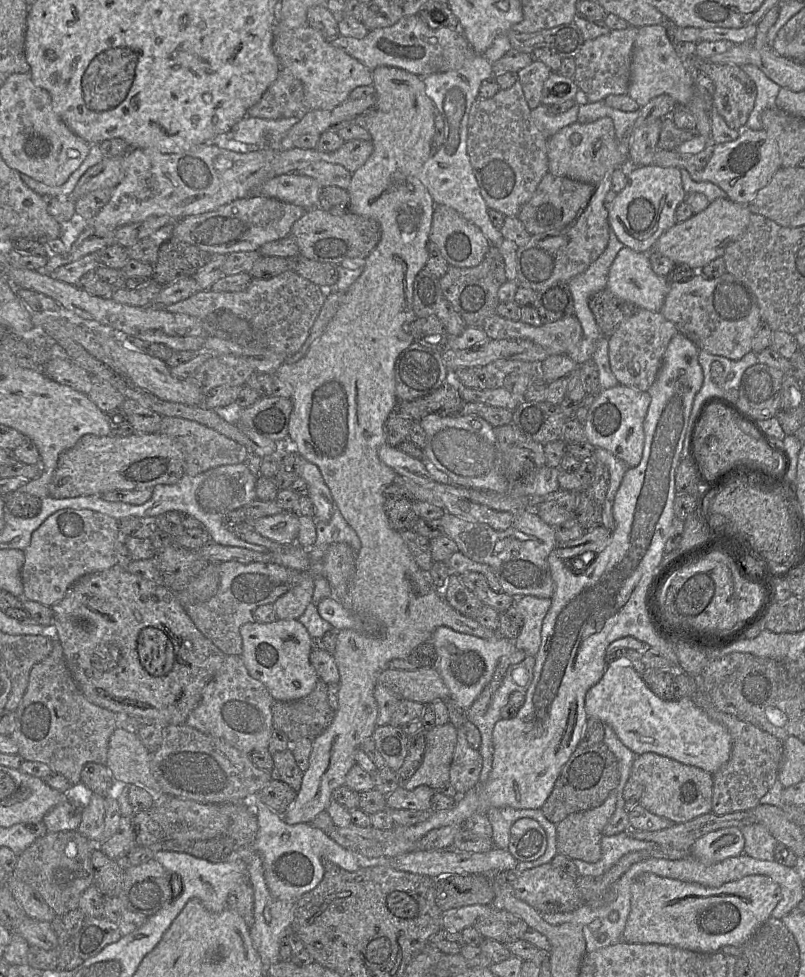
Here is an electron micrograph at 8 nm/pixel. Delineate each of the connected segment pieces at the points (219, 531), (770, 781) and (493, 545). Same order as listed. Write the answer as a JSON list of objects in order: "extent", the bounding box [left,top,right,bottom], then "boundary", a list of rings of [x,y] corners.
[{"extent":[66,463,268,552],"boundary":[[[245,463],[222,465],[211,468],[195,476],[184,475],[175,484],[158,484],[152,488],[151,498],[143,504],[132,505],[124,502],[111,502],[101,496],[90,496],[90,499],[70,500],[66,508],[90,509],[101,512],[116,520],[126,517],[158,517],[168,511],[187,513],[196,518],[210,537],[210,541],[222,546],[248,547],[257,552],[268,552],[267,548],[248,543],[240,539],[226,525],[226,516],[233,510],[241,508],[256,498],[255,485],[258,476],[250,472]]]},{"extent":[692,691,783,815],"boundary":[[[697,691],[692,699],[711,720],[725,727],[732,740],[732,749],[728,761],[712,774],[711,812],[715,815],[725,815],[754,809],[777,780],[783,755],[783,742],[754,725],[719,710],[703,691]]]},{"extent":[439,510,558,598],"boundary":[[[535,510],[516,512],[512,525],[504,531],[497,531],[485,523],[469,521],[448,512],[439,520],[444,536],[455,541],[462,554],[491,568],[503,593],[513,597],[531,595],[538,598],[551,598],[553,596],[554,582],[547,558],[558,544],[555,527],[545,523]]]}]

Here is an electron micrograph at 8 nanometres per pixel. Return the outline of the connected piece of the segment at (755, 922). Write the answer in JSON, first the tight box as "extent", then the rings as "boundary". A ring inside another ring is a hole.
{"extent":[622,873,781,953],"boundary":[[[644,873],[631,886],[631,910],[622,942],[662,944],[702,953],[722,951],[726,946],[743,947],[781,899],[780,886],[763,875],[713,888]]]}

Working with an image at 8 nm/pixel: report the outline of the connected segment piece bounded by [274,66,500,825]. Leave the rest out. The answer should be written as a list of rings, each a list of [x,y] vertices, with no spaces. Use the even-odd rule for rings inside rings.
[[[390,66],[375,68],[372,76],[377,105],[367,118],[365,128],[371,135],[374,149],[367,161],[352,173],[347,191],[350,211],[378,222],[380,240],[366,257],[361,275],[345,291],[343,302],[324,332],[301,359],[291,364],[283,363],[274,377],[292,387],[293,410],[289,418],[288,436],[293,449],[318,467],[336,507],[361,542],[349,591],[340,601],[355,614],[377,619],[385,627],[385,634],[369,638],[354,630],[338,631],[333,653],[340,674],[338,708],[329,727],[313,740],[310,765],[304,772],[301,788],[293,805],[283,815],[285,822],[291,825],[311,823],[317,815],[327,811],[333,792],[345,785],[348,772],[356,764],[357,751],[361,750],[365,740],[372,737],[377,727],[378,705],[374,689],[378,684],[378,675],[388,668],[392,660],[409,657],[418,646],[430,642],[435,629],[441,626],[483,639],[500,636],[498,630],[484,627],[448,604],[442,590],[438,590],[432,583],[429,572],[422,570],[416,563],[401,532],[391,527],[385,511],[387,498],[384,490],[394,482],[397,474],[380,460],[378,451],[386,444],[385,422],[399,402],[396,396],[395,363],[399,354],[414,342],[409,333],[409,325],[417,318],[412,306],[413,283],[417,274],[426,267],[427,243],[435,207],[430,193],[419,179],[419,173],[433,153],[431,143],[438,112],[426,93],[422,77]]]

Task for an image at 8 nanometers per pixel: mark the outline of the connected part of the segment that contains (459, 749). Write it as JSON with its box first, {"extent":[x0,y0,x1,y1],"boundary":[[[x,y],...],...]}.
{"extent":[450,726,483,794],"boundary":[[[464,726],[457,729],[458,737],[450,767],[450,783],[458,794],[464,794],[478,782],[483,766],[479,750],[470,747]]]}

